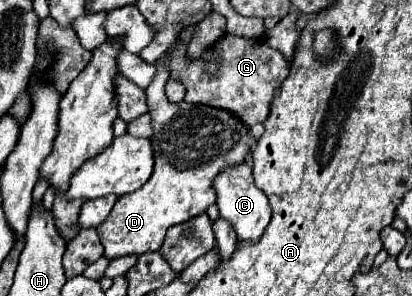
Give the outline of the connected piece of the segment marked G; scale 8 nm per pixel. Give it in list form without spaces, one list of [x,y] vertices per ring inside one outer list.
[[[187,26],[185,32],[181,34],[183,44],[177,46],[171,54],[165,54],[157,62],[157,64],[167,62],[171,66],[171,76],[179,78],[185,84],[185,88],[187,88],[185,102],[205,104],[205,106],[227,110],[235,118],[239,118],[247,128],[263,122],[267,118],[269,102],[273,100],[273,94],[277,92],[279,82],[287,78],[289,62],[285,60],[285,56],[279,50],[273,50],[261,38],[239,38],[239,36],[225,34],[215,44],[215,50],[221,56],[221,72],[219,72],[219,76],[209,76],[209,74],[205,74],[205,70],[201,66],[201,58],[189,60],[185,56],[185,48],[187,48],[187,42],[189,42],[193,30],[195,30],[195,26]]]

